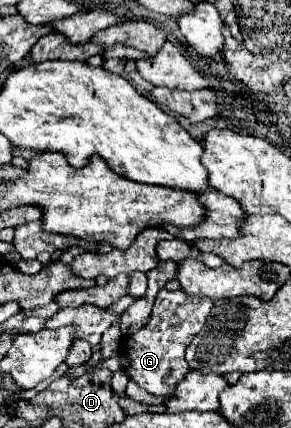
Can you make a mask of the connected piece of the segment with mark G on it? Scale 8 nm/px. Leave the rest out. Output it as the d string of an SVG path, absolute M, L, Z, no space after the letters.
M161 288L149 322L135 334L127 336L123 342L123 354L129 358L127 376L137 382L143 390L155 396L171 394L177 384L187 376L189 362L185 360L185 350L191 344L191 340L199 334L199 330L205 326L207 316L211 312L213 302L205 296L189 296L183 290L165 290Z

